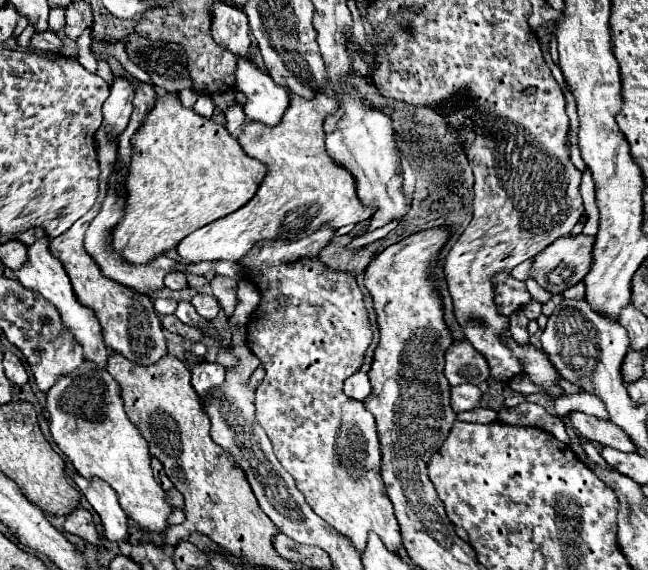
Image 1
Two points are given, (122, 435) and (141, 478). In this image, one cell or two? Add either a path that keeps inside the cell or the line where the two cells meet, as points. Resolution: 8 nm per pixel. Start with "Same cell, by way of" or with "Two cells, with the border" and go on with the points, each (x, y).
Same cell, by way of (131, 456)

